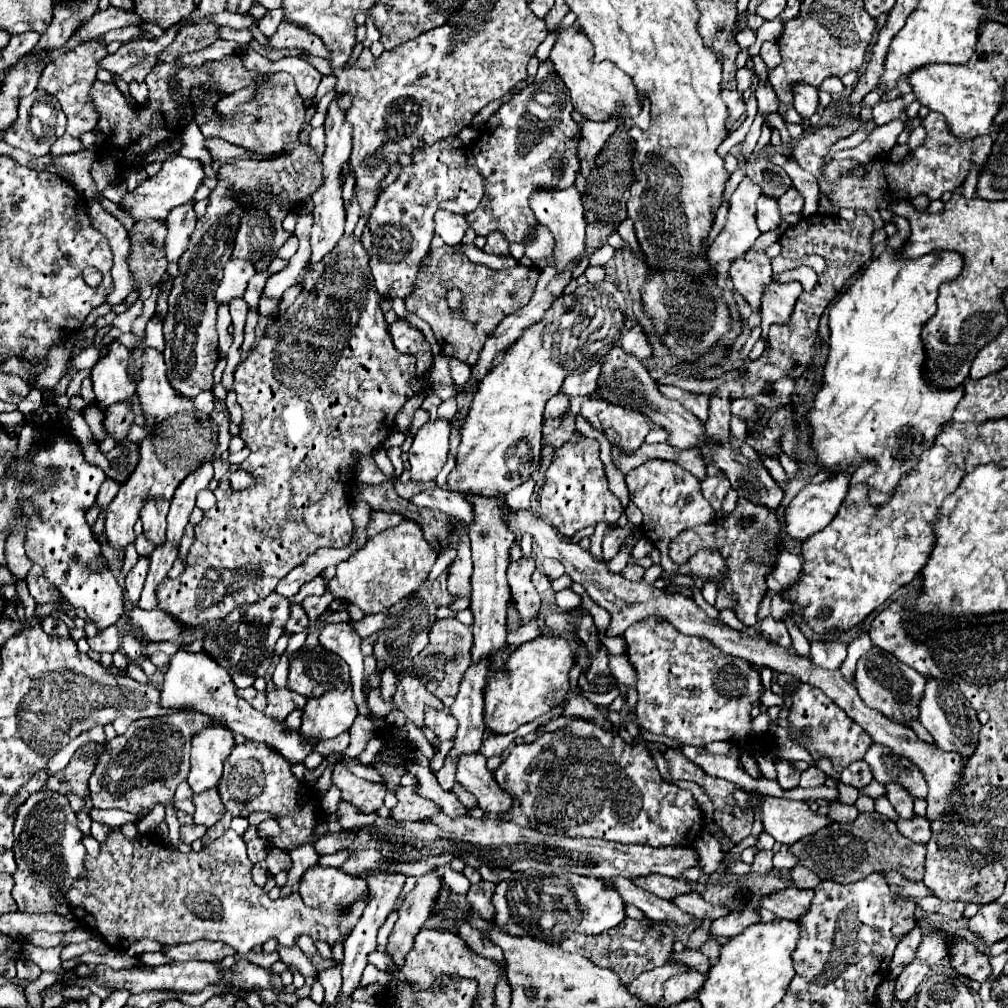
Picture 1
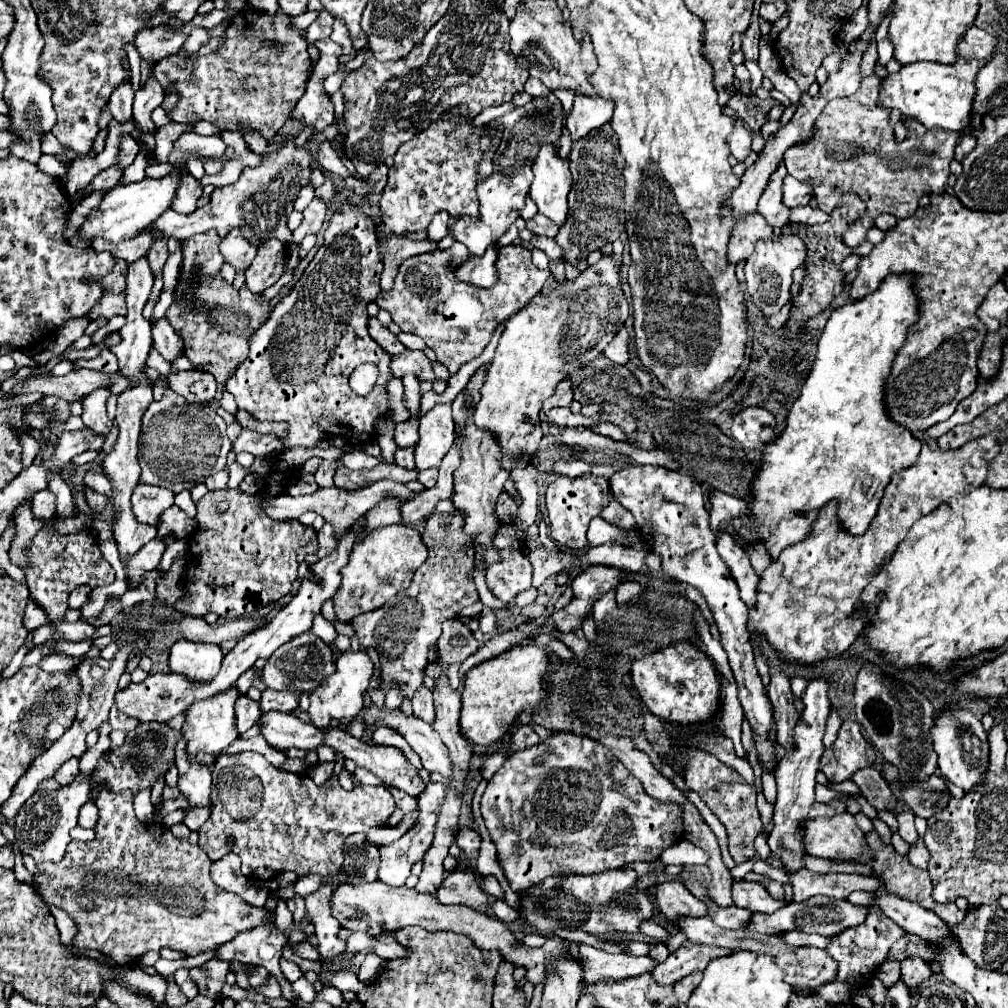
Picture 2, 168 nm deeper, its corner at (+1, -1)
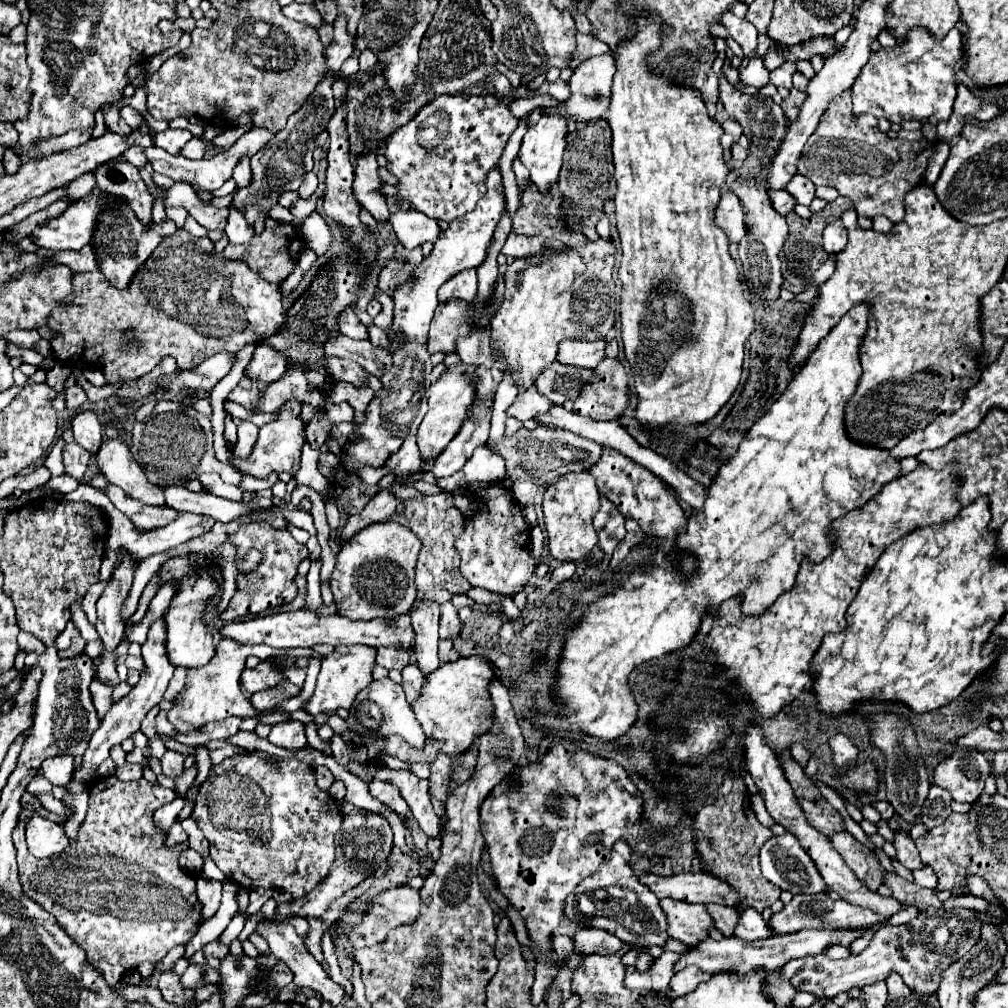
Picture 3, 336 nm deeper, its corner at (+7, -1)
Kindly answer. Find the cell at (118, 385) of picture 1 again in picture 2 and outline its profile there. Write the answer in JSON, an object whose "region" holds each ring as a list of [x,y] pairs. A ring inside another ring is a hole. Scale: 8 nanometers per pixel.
{"region":[[[101,386],[83,398],[81,420],[85,422],[85,426],[93,428],[99,434],[107,434],[113,428],[113,422],[109,420],[107,408],[105,408],[109,396],[111,396],[111,388]]]}

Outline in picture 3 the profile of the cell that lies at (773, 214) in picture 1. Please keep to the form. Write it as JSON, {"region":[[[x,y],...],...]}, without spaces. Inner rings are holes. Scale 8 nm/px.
{"region":[[[769,190],[769,196],[771,196],[771,202],[773,202],[773,208],[783,216],[787,216],[797,204],[795,198],[787,190]]]}

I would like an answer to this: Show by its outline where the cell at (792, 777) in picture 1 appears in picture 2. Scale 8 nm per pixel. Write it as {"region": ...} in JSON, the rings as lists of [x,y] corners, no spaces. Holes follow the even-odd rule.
{"region":[[[817,676],[817,678],[809,680],[809,684],[803,692],[803,704],[805,704],[805,710],[795,726],[793,750],[789,754],[785,754],[775,768],[777,802],[775,802],[775,812],[773,812],[773,830],[767,840],[771,852],[775,852],[789,870],[803,868],[801,854],[805,854],[805,850],[801,844],[801,822],[807,818],[809,808],[815,802],[815,794],[813,794],[815,792],[815,774],[819,770],[819,758],[825,750],[823,734],[825,734],[825,722],[831,712],[827,676]]]}

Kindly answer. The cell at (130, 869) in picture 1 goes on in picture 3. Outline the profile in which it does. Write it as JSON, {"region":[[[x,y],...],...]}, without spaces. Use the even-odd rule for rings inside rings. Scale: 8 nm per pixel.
{"region":[[[99,776],[99,778],[95,778],[93,782],[89,782],[89,788],[91,788],[91,790],[89,790],[89,812],[87,812],[83,824],[79,826],[79,834],[77,834],[77,838],[73,838],[73,840],[69,842],[67,850],[63,850],[57,858],[39,860],[39,858],[33,858],[33,856],[29,854],[29,850],[27,850],[27,844],[25,844],[25,826],[27,826],[29,818],[31,818],[33,814],[39,814],[39,816],[43,816],[43,818],[47,818],[47,816],[57,816],[57,814],[53,814],[53,812],[41,808],[41,806],[37,804],[37,800],[31,798],[31,794],[25,794],[25,796],[21,798],[21,800],[23,800],[23,802],[21,802],[21,814],[19,814],[19,822],[17,822],[15,830],[13,830],[13,842],[15,842],[15,848],[17,848],[19,882],[21,882],[21,886],[23,886],[25,896],[33,898],[33,902],[37,902],[39,906],[43,906],[49,914],[53,914],[53,918],[57,918],[57,924],[65,930],[65,934],[69,934],[69,938],[73,938],[73,942],[77,942],[77,946],[81,946],[81,948],[85,950],[85,954],[87,954],[91,966],[97,966],[97,970],[101,970],[101,976],[109,982],[109,986],[115,986],[115,984],[119,984],[119,982],[115,982],[115,980],[121,980],[127,971],[135,969],[141,962],[159,962],[173,946],[177,946],[177,944],[187,944],[187,942],[195,936],[195,932],[199,930],[199,922],[201,922],[201,902],[197,900],[197,894],[195,894],[195,880],[193,880],[185,870],[181,870],[179,864],[177,864],[177,862],[179,862],[179,854],[187,848],[187,844],[183,842],[183,844],[177,844],[177,846],[173,846],[173,848],[165,848],[165,838],[167,838],[167,836],[161,834],[161,832],[155,828],[153,818],[151,818],[151,814],[153,814],[159,806],[163,806],[163,804],[167,804],[167,802],[171,802],[171,800],[175,798],[175,792],[169,790],[169,788],[157,786],[157,784],[149,784],[145,778],[135,780],[135,782],[121,782],[117,776]]]}

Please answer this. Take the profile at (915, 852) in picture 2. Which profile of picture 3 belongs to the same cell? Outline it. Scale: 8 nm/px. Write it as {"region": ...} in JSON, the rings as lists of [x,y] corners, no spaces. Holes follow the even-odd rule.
{"region":[[[925,866],[921,870],[915,870],[913,876],[915,876],[915,884],[919,884],[923,888],[931,888],[933,890],[937,886],[937,876],[935,876],[935,872],[933,872],[931,866]]]}

